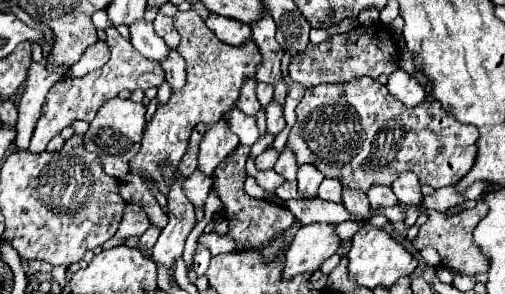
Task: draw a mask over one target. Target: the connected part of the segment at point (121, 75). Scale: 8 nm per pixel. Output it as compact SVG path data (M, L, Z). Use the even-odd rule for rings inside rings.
M109 26L107 30L107 44L111 50L111 58L105 66L89 72L87 76L83 76L81 80L61 80L57 84L53 84L53 88L49 90L49 96L45 98L45 108L43 114L35 126L31 144L29 144L29 152L37 154L43 152L49 144L49 140L53 136L57 136L63 128L67 128L73 120L85 120L91 122L93 116L97 114L97 110L109 102L111 98L117 98L117 94L121 90L147 90L151 86L161 86L165 82L165 72L159 64L153 64L151 60L145 60L133 46L129 40L125 40L117 28Z

